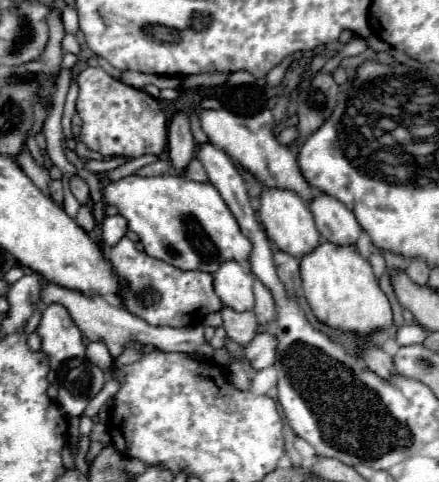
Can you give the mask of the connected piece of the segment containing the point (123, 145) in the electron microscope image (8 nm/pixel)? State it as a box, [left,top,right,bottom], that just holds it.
[75,66,167,158]

